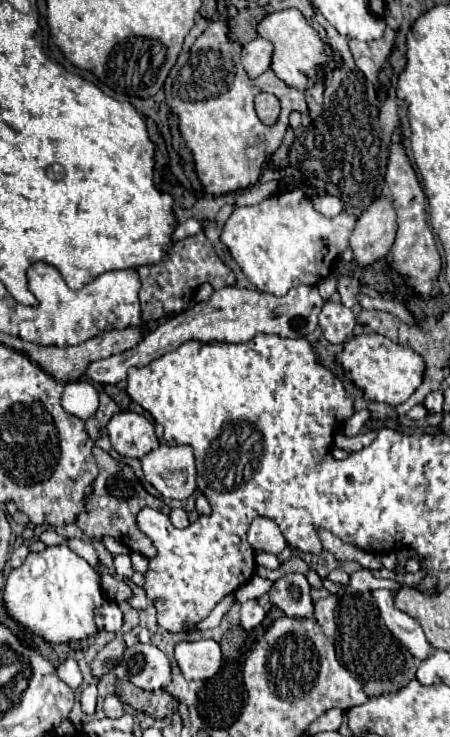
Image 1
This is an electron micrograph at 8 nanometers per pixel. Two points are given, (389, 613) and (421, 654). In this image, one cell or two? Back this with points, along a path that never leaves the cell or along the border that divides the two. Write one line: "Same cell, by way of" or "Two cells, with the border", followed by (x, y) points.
Same cell, by way of (397, 630)

